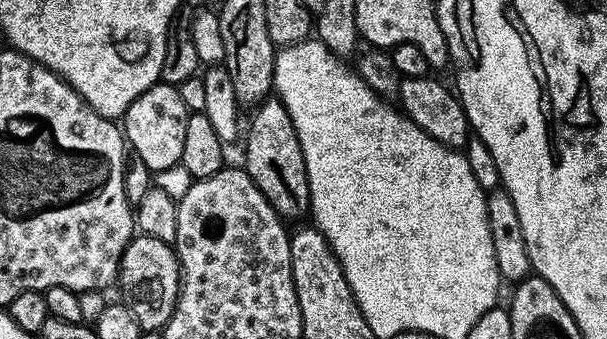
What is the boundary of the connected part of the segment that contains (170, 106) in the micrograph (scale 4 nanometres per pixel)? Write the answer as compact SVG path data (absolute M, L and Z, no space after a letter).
M157 83L149 87L129 106L121 118L121 132L129 146L130 152L145 163L145 167L151 170L152 174L163 173L169 167L179 164L181 151L185 148L185 123L189 116L189 110L185 103L181 103L181 95L174 85Z

